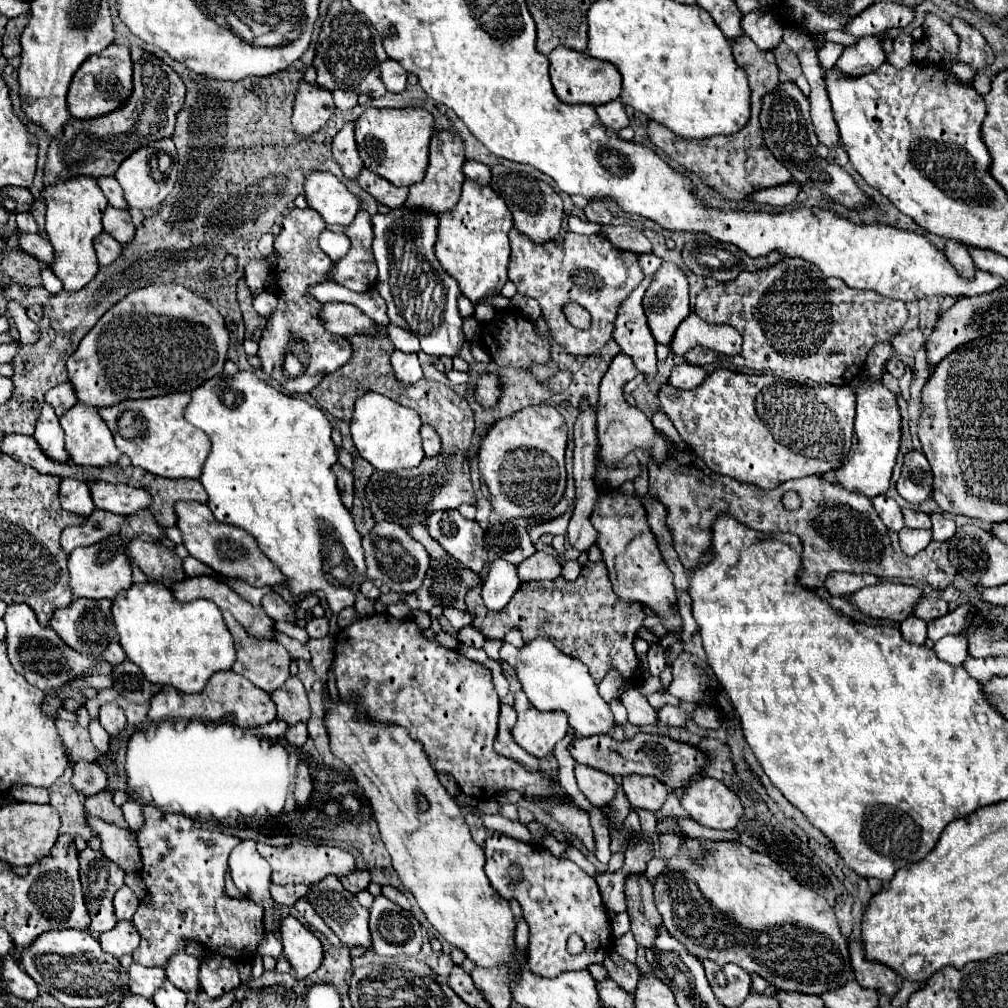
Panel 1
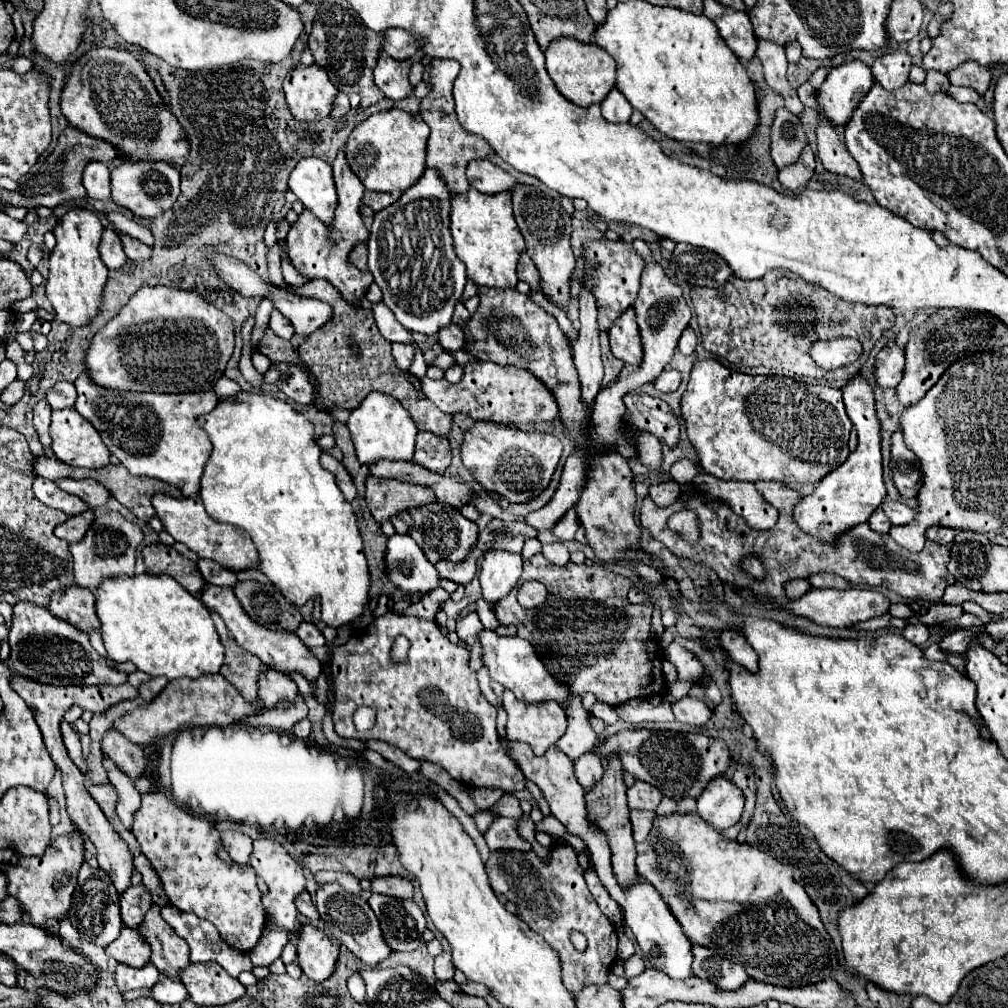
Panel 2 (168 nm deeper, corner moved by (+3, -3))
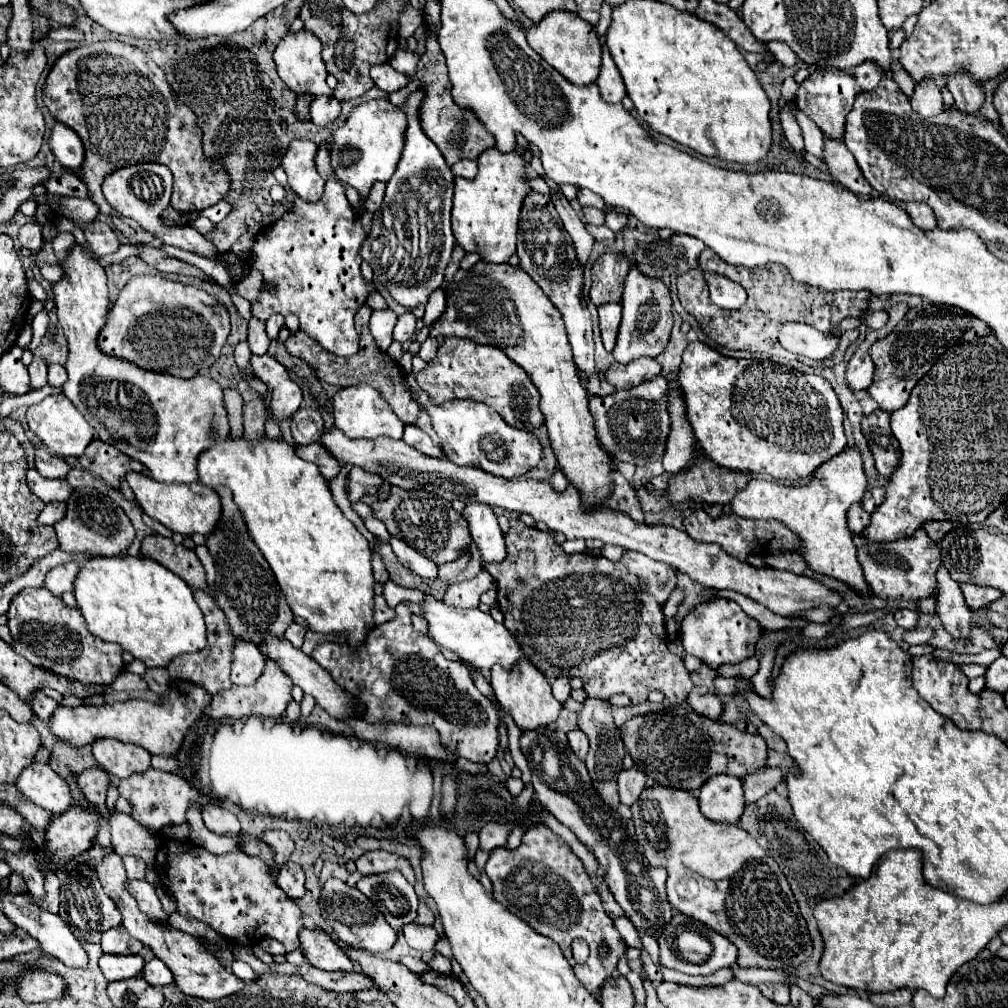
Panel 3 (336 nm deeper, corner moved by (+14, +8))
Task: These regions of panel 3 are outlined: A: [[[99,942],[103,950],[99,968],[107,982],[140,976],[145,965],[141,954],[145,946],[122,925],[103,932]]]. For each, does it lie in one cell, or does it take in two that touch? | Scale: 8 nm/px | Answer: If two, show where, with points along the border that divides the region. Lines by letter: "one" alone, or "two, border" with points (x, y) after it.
A: two, border (103, 953), (122, 954), (140, 954)

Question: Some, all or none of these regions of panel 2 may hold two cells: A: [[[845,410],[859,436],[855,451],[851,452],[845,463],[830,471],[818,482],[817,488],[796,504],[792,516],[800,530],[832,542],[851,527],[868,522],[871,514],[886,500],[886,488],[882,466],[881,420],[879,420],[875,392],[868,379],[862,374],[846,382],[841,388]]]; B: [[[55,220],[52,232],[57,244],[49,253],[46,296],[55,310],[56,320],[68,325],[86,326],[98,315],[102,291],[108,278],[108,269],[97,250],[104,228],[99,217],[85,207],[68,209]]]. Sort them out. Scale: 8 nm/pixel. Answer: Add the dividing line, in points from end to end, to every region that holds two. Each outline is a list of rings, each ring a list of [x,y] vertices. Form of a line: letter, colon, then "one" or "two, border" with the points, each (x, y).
A: one
B: one

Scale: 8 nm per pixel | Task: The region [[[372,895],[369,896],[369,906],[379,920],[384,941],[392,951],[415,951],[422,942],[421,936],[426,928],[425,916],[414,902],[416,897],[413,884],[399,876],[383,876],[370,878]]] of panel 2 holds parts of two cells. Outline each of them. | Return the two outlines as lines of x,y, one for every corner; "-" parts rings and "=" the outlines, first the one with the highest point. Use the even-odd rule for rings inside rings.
383,876
370,878
371,891
388,897
396,897
397,899
415,899
413,892
413,884
408,880
399,876
=
372,892
368,902
391,952
411,952
419,947
426,919
414,899
397,899

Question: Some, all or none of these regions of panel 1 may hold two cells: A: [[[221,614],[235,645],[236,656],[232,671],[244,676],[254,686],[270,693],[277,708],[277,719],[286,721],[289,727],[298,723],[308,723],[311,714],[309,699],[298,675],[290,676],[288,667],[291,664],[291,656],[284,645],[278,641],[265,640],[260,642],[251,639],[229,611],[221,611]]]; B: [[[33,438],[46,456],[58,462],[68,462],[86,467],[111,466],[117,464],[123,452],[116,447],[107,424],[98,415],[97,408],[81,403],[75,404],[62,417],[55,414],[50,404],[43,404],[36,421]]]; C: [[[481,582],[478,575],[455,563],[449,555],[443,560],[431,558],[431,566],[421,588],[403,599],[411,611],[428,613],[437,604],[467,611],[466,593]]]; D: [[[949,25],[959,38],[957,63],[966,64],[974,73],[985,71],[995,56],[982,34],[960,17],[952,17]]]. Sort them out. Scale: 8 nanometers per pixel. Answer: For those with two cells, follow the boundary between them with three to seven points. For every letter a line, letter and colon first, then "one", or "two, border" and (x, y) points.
A: two, border (289, 675), (280, 687), (275, 688), (270, 693)
B: two, border (59, 417), (58, 420), (64, 432), (63, 447), (70, 460)
C: one
D: one

